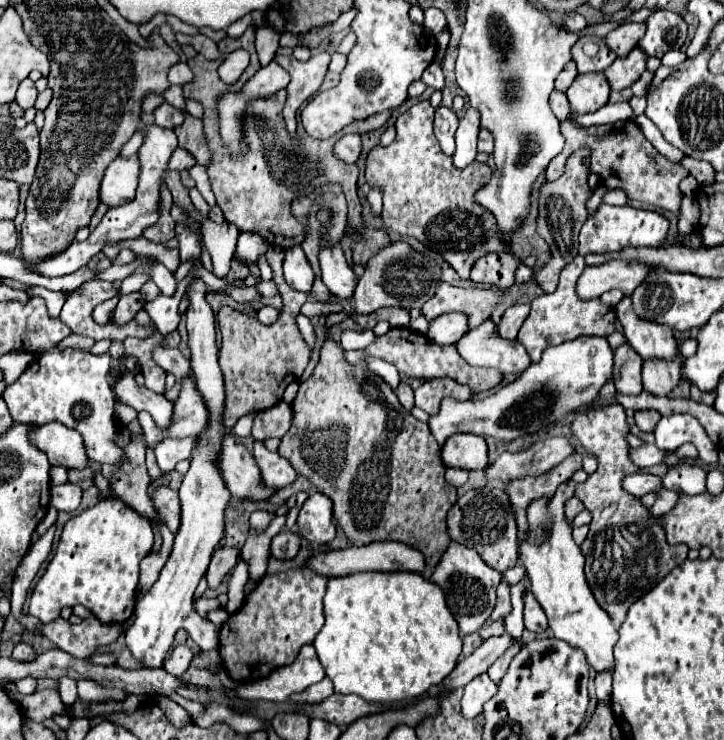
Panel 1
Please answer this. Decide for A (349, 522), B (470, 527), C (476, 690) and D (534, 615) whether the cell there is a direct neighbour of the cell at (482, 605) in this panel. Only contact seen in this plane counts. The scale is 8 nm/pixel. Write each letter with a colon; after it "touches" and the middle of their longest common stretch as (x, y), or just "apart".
A: touches (439, 558)
B: touches (477, 554)
C: apart
D: apart

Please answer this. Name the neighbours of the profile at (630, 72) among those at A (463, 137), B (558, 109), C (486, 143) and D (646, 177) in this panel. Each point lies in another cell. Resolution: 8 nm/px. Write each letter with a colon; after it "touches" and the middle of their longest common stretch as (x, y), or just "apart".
A: apart
B: apart
C: apart
D: apart

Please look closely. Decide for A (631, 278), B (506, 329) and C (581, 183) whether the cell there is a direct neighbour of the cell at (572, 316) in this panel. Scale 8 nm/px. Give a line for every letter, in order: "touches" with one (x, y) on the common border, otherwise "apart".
A: touches (577, 293)
B: touches (523, 321)
C: touches (559, 275)

